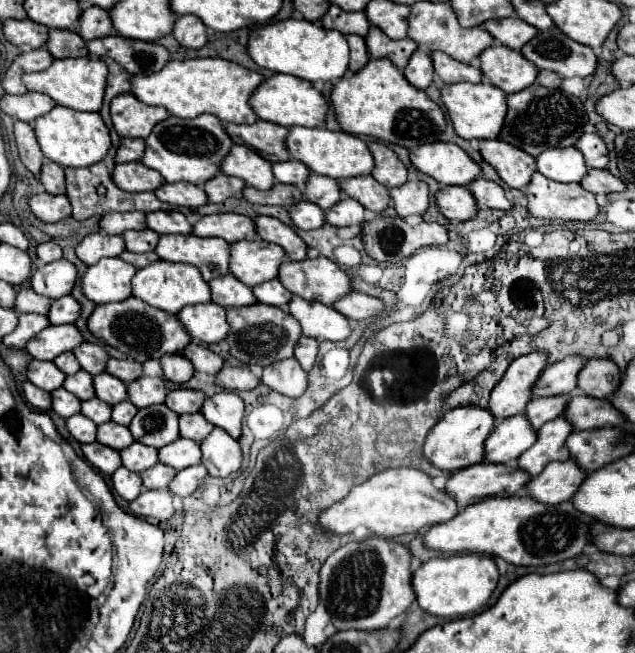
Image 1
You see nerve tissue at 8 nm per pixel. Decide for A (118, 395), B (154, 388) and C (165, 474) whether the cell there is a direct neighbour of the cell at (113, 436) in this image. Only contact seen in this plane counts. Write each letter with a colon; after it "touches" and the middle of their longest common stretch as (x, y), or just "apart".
A: apart
B: apart
C: apart

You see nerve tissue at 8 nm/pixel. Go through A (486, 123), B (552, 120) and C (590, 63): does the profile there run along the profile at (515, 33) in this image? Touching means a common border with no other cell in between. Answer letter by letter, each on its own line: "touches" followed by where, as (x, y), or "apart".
A: apart
B: apart
C: touches (529, 40)

